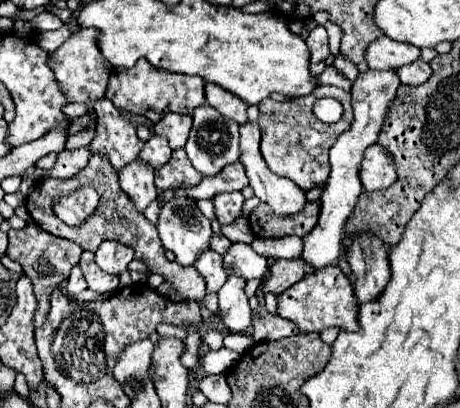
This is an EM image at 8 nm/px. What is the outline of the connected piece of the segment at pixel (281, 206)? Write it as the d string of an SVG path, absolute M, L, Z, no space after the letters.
M245 122L241 124L241 164L245 166L247 170L247 178L251 182L251 188L255 192L257 198L261 198L263 202L267 202L275 214L279 216L291 216L291 214L299 214L299 210L303 210L305 206L305 192L299 190L299 186L295 186L291 180L283 178L283 176L277 176L269 170L269 166L265 164L263 156L261 156L261 150L259 150L259 142L261 142L261 132L259 132L259 124L257 122Z

